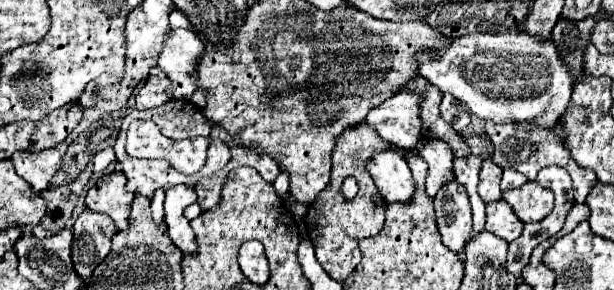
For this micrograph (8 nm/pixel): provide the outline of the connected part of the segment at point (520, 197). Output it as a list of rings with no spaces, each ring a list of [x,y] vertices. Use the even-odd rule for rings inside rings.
[[[526,182],[522,188],[504,190],[502,198],[512,206],[520,222],[540,222],[554,206],[554,194],[538,182]]]

